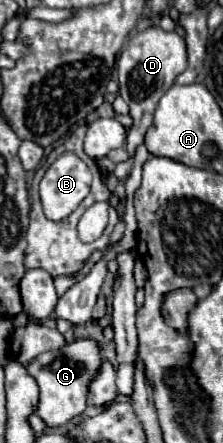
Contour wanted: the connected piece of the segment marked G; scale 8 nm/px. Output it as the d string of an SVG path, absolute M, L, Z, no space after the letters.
M77 339L57 351L49 351L39 355L33 363L27 365L27 371L31 377L39 383L39 407L37 415L51 427L61 427L73 417L81 415L87 407L87 385L91 383L91 377L99 373L99 365L103 365L101 347L95 339Z

